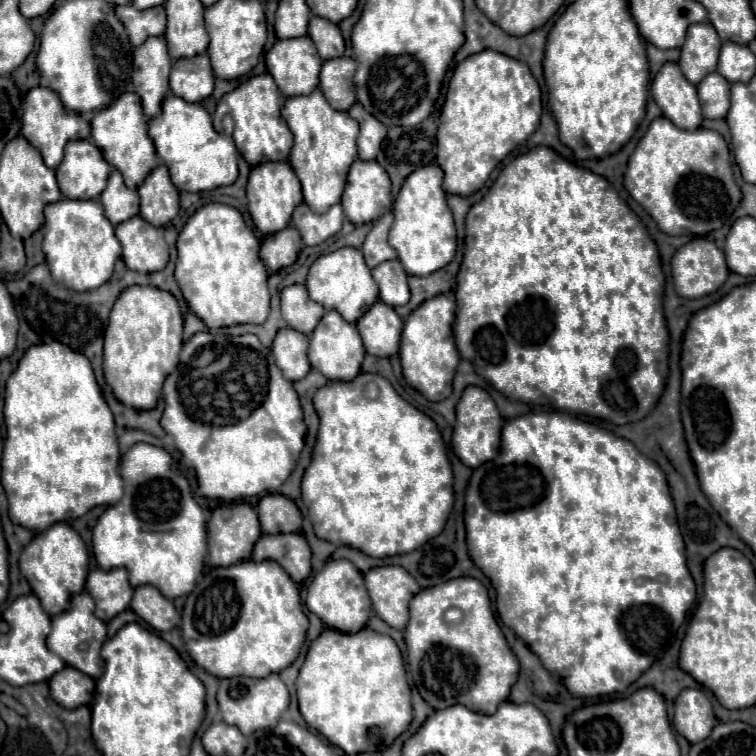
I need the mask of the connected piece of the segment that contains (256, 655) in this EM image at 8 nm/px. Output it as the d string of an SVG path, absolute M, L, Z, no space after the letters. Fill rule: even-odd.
M242 560L240 564L228 568L210 568L198 580L196 588L186 596L180 628L192 660L208 674L218 678L260 678L284 670L298 658L298 652L306 638L308 618L300 606L298 586L284 572L284 568L280 568L280 564L276 564L274 560L264 560L258 564L254 560Z

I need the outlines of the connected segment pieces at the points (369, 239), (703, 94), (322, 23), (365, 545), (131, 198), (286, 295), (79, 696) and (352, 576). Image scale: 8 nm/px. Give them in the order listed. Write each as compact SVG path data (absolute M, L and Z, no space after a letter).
M386 212L384 216L380 216L374 222L372 230L368 232L368 236L364 240L364 246L362 246L362 254L364 254L364 260L366 260L368 268L374 268L380 262L396 258L396 250L388 244L388 232L390 232L392 220L394 220L392 212Z
M718 72L708 74L698 86L698 98L704 118L724 118L730 108L730 82Z
M312 16L310 26L308 26L308 36L316 44L322 60L338 58L344 54L344 38L340 34L340 28L336 24L332 24L330 20Z
M364 372L360 376L356 376L356 380L352 380L352 382L328 382L326 386L322 386L314 394L314 408L320 416L320 430L318 430L316 446L314 446L314 452L312 452L312 462L310 462L310 466L308 466L308 470L302 478L302 500L308 506L310 520L312 520L316 536L322 538L322 540L334 542L334 544L358 548L364 554L374 556L374 558L412 552L412 550L424 546L430 538L438 536L442 532L444 524L446 524L450 510L452 510L454 494L452 494L452 468L450 468L450 462L448 462L448 456L446 456L446 450L444 450L444 442L442 442L442 436L440 436L434 420L428 418L426 414L422 414L420 410L416 410L404 398L400 398L386 378L382 378L378 374L364 374Z
M112 170L110 178L108 178L108 186L100 194L100 202L104 206L104 214L108 216L108 220L114 226L132 218L132 216L136 216L138 210L140 210L136 190L126 188L120 172L116 172L116 170Z
M300 284L286 286L280 292L280 304L282 304L282 316L288 322L288 326L304 334L310 334L320 322L320 316L324 314L324 308L312 302L306 288Z
M70 666L56 672L52 680L48 680L50 696L64 708L78 708L92 702L94 696L94 680Z
M328 560L324 564L324 568L314 576L314 582L308 588L306 606L328 628L334 628L340 632L358 632L360 628L366 626L372 612L372 604L364 586L364 576L348 560Z

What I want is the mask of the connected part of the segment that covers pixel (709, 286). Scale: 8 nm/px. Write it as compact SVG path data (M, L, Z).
M694 238L688 244L684 244L682 248L678 248L676 254L672 256L670 264L672 264L674 288L684 298L702 298L706 294L712 294L728 278L728 266L724 260L724 252L720 252L718 246L706 238Z

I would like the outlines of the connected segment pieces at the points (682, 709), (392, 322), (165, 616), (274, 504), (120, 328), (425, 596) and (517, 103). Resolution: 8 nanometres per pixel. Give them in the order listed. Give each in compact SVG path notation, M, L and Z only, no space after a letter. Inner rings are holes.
M686 688L674 702L674 728L680 736L684 736L690 744L700 742L710 736L716 726L716 716L710 700L704 692Z
M376 302L358 322L358 332L364 340L364 348L372 356L392 356L398 352L402 318L394 312L392 306Z
M150 584L134 588L134 598L130 608L158 632L172 630L180 622L180 614L176 612L172 600L164 596L160 600L158 588L152 588Z
M266 494L258 502L256 512L264 534L288 534L302 530L302 516L298 506L282 494Z
M130 286L118 296L104 332L104 378L124 406L154 408L164 378L178 364L180 348L182 312L176 298L156 286Z
M456 578L444 584L436 584L432 588L424 588L412 598L410 604L410 618L404 630L404 642L408 648L408 666L414 678L414 684L420 696L434 708L442 710L454 704L462 704L472 708L474 712L494 714L496 708L508 700L512 684L518 680L520 662L516 660L514 652L506 644L506 638L492 614L488 590L476 578ZM448 608L460 608L464 618L460 622L446 622L444 612Z
M494 50L462 60L448 84L436 132L436 162L444 170L444 190L468 196L482 188L496 164L536 130L540 112L540 88L526 64Z

